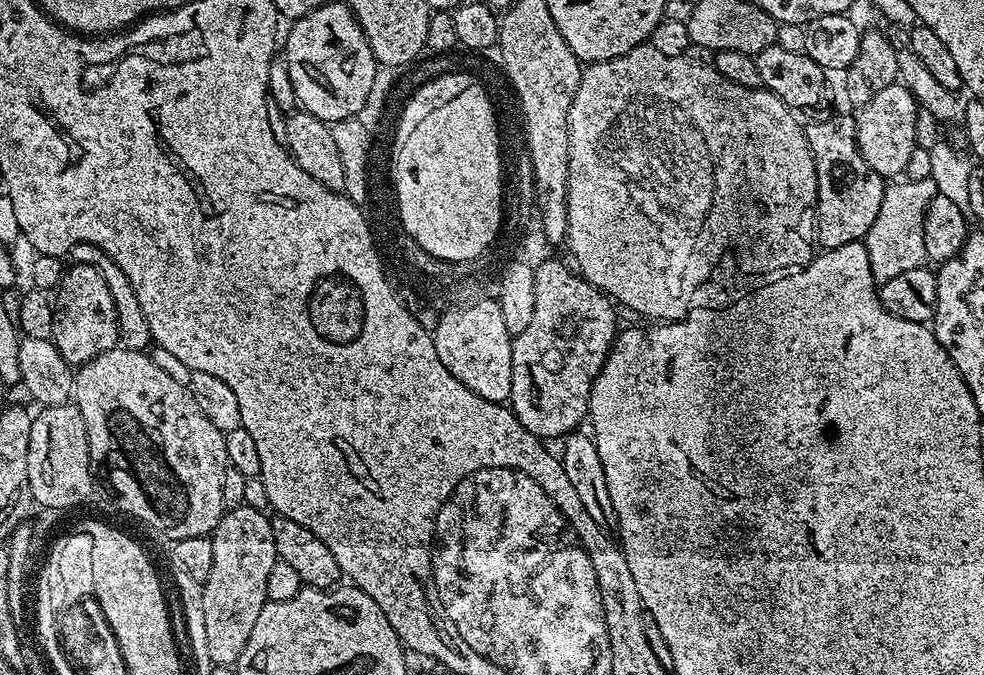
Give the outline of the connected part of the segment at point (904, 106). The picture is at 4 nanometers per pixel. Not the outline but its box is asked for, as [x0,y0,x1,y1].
[855,82,918,178]

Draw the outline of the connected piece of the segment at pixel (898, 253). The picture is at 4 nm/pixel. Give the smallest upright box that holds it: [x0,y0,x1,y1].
[862,176,937,281]

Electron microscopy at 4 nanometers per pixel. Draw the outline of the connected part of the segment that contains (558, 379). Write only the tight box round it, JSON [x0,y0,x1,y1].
[510,260,618,438]

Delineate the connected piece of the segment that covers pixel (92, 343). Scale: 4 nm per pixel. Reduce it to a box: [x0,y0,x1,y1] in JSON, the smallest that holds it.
[50,263,117,366]

